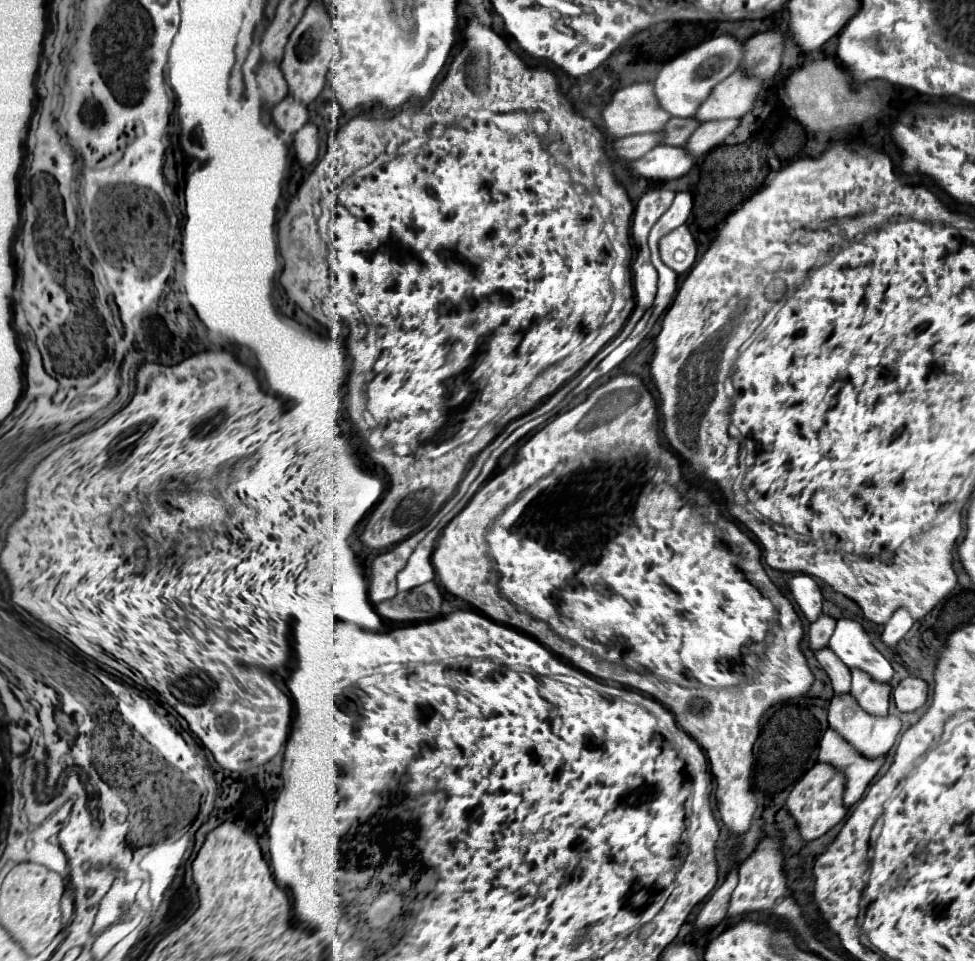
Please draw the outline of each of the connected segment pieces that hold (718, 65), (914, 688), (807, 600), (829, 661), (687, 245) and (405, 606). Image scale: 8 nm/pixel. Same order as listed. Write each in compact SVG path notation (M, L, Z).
M724 34L724 36L712 38L696 48L692 48L690 52L674 58L658 72L658 76L654 80L654 92L656 92L660 106L666 112L670 112L672 116L680 116L680 118L694 116L696 108L700 108L702 100L708 98L708 92L712 92L712 88L720 80L728 78L734 70L740 68L742 54L744 54L744 42L732 34Z
M908 676L892 692L892 700L900 712L914 712L924 706L928 698L928 684L922 678Z
M796 574L790 580L790 592L800 606L802 614L814 622L822 614L822 592L818 582L808 574Z
M820 648L820 652L816 652L818 662L822 664L822 668L826 670L826 674L832 680L834 686L834 694L844 694L850 688L850 680L852 680L852 672L848 668L844 668L844 664L840 664L840 660L836 660L836 654L830 652L830 648Z
M680 226L660 240L660 258L678 274L688 272L696 262L696 242L688 226Z
M434 582L416 586L410 592L398 592L396 598L376 604L376 612L396 622L424 622L440 616L440 592Z

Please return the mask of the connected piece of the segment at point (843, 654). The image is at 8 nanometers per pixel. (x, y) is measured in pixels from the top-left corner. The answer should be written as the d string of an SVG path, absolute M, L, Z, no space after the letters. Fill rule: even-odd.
M840 618L828 646L848 668L860 668L880 682L888 682L894 676L890 660L872 646L868 632L856 620Z

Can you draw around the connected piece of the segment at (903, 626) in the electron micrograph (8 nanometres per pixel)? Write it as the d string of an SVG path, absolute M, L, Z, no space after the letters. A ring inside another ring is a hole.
M898 608L898 610L894 612L894 616L892 616L892 618L886 622L886 626L884 626L884 632L882 632L884 644L896 646L896 644L904 638L904 634L912 628L912 624L914 624L914 620L912 620L910 612L908 612L906 608Z

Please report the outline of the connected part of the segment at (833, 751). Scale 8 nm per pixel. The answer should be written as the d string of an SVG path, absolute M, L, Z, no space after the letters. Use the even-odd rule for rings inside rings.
M828 728L820 740L818 762L832 764L836 770L842 770L848 778L844 794L846 806L852 806L862 798L868 784L884 766L884 760L886 754L880 756L880 760L864 760L864 756L860 756L860 752L856 752L850 744L844 744L844 740L840 740L840 736L832 732L832 728Z

